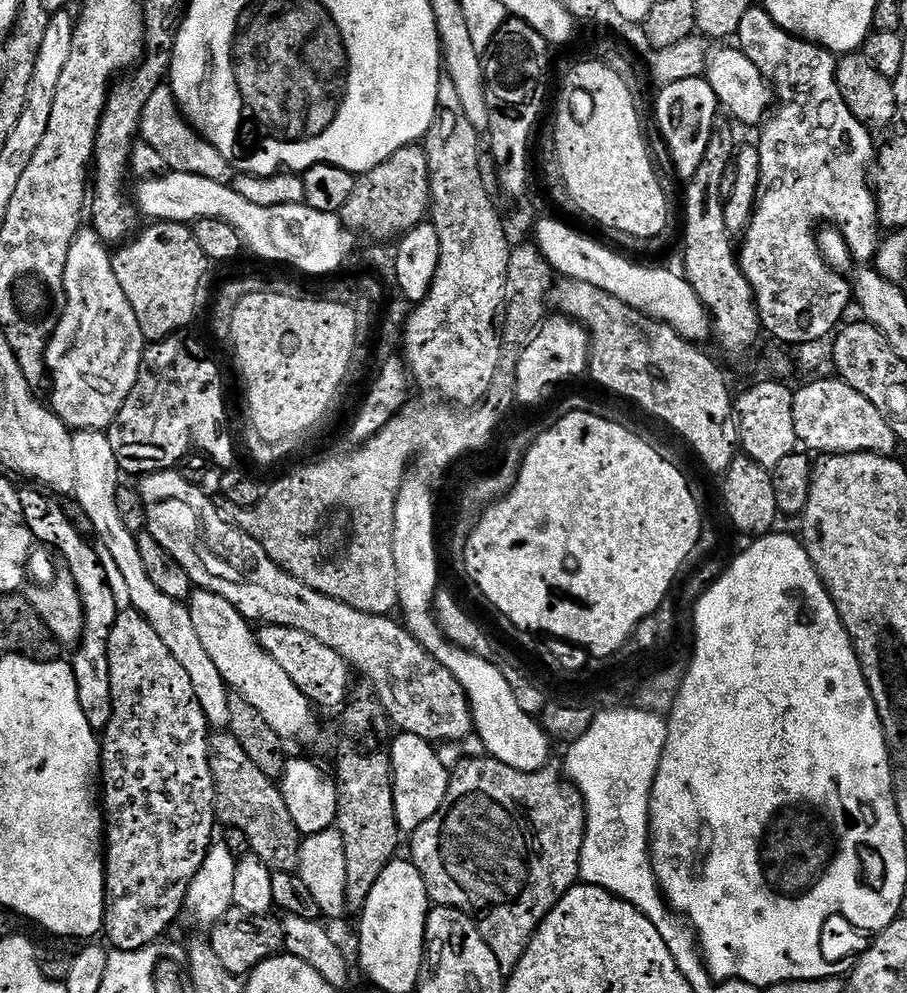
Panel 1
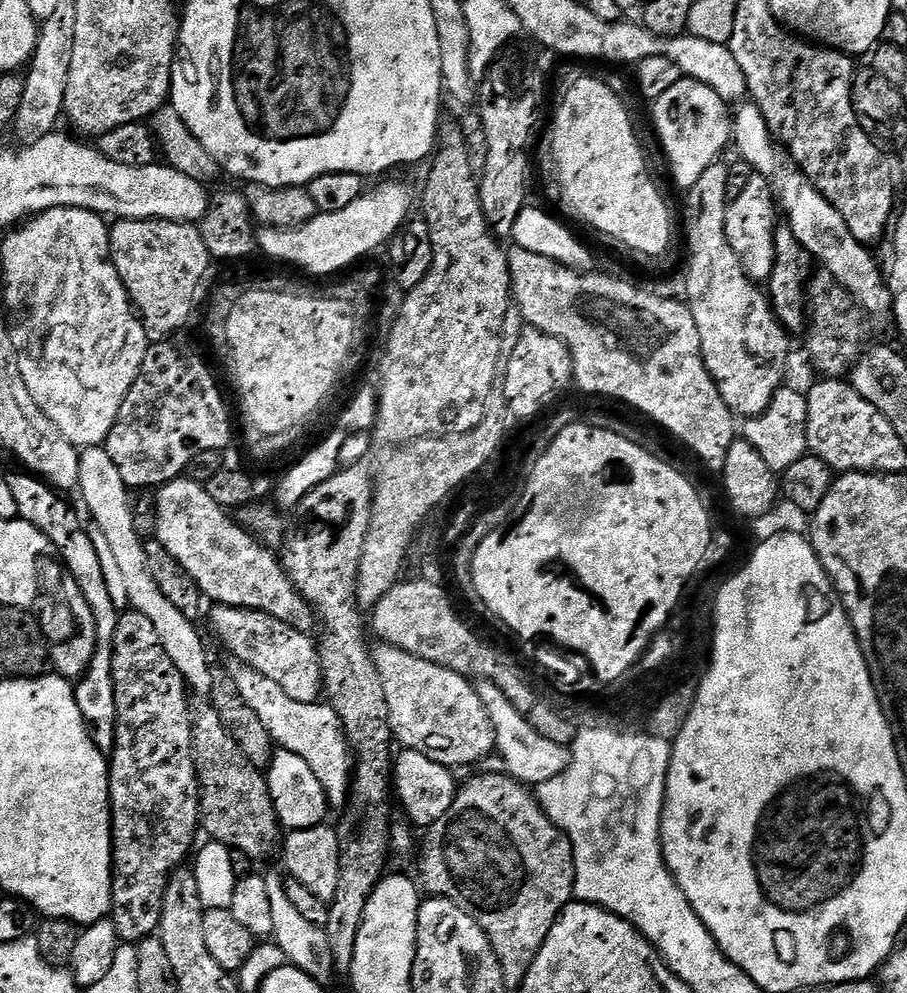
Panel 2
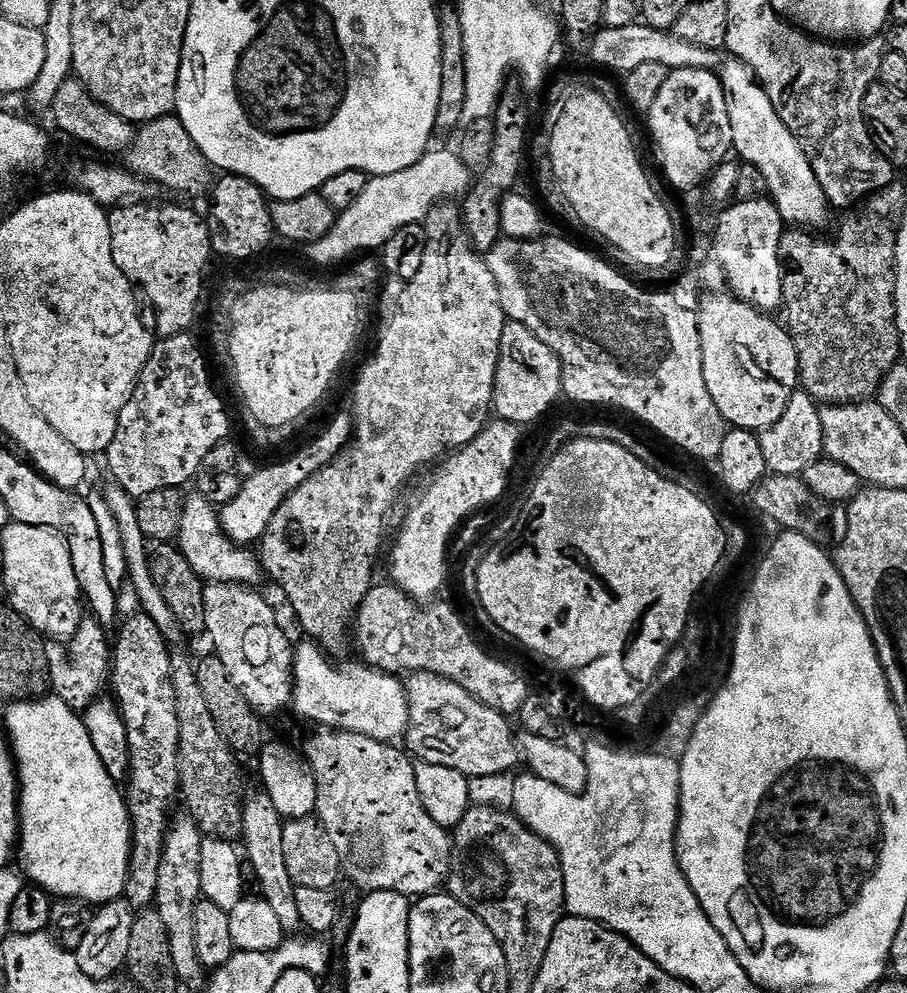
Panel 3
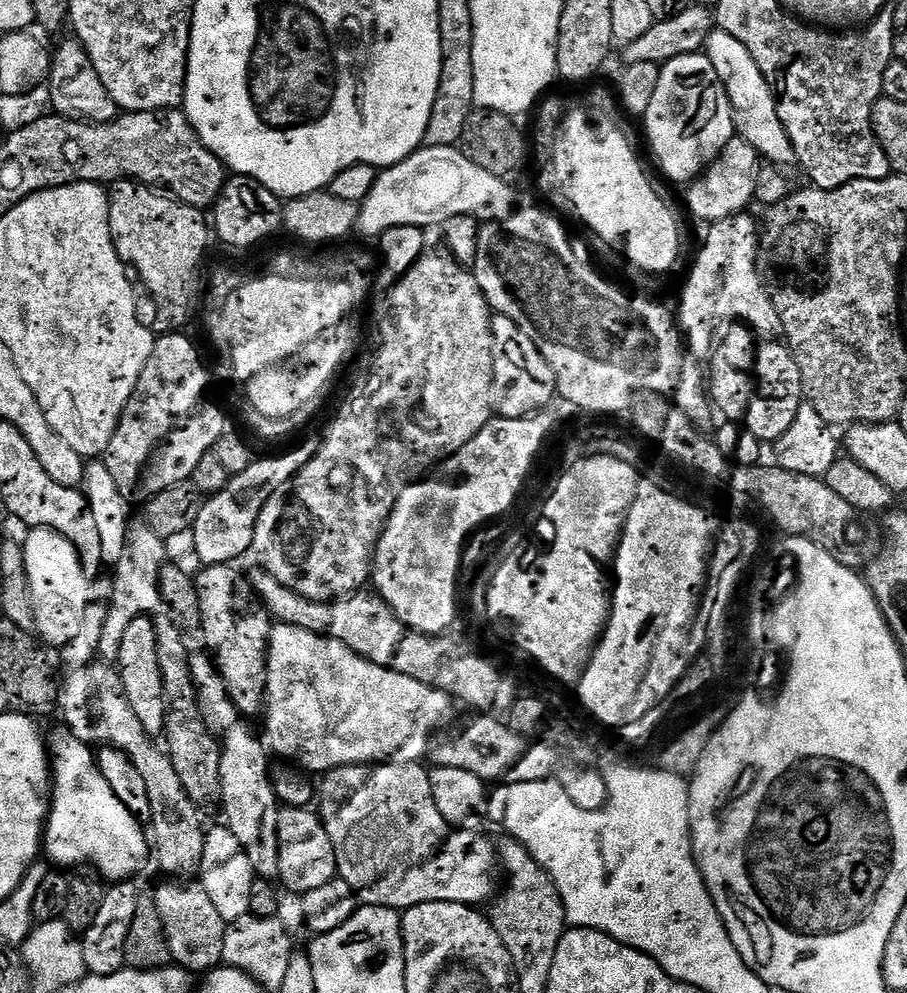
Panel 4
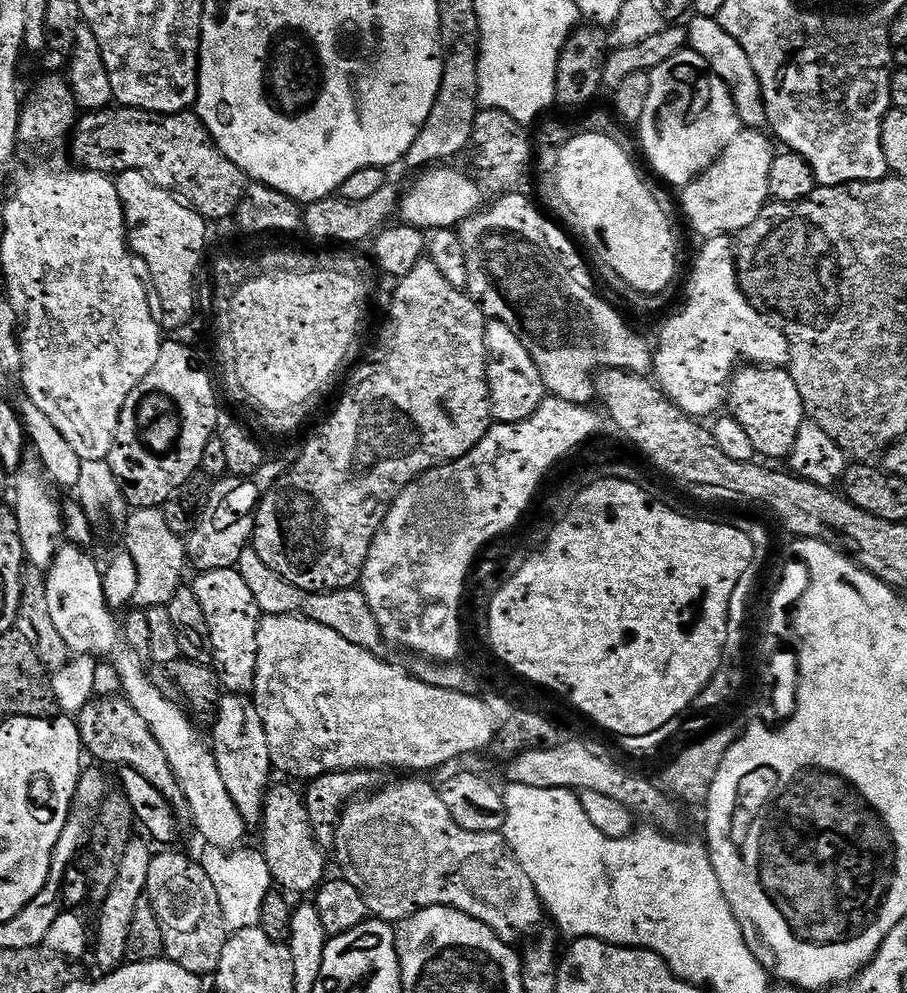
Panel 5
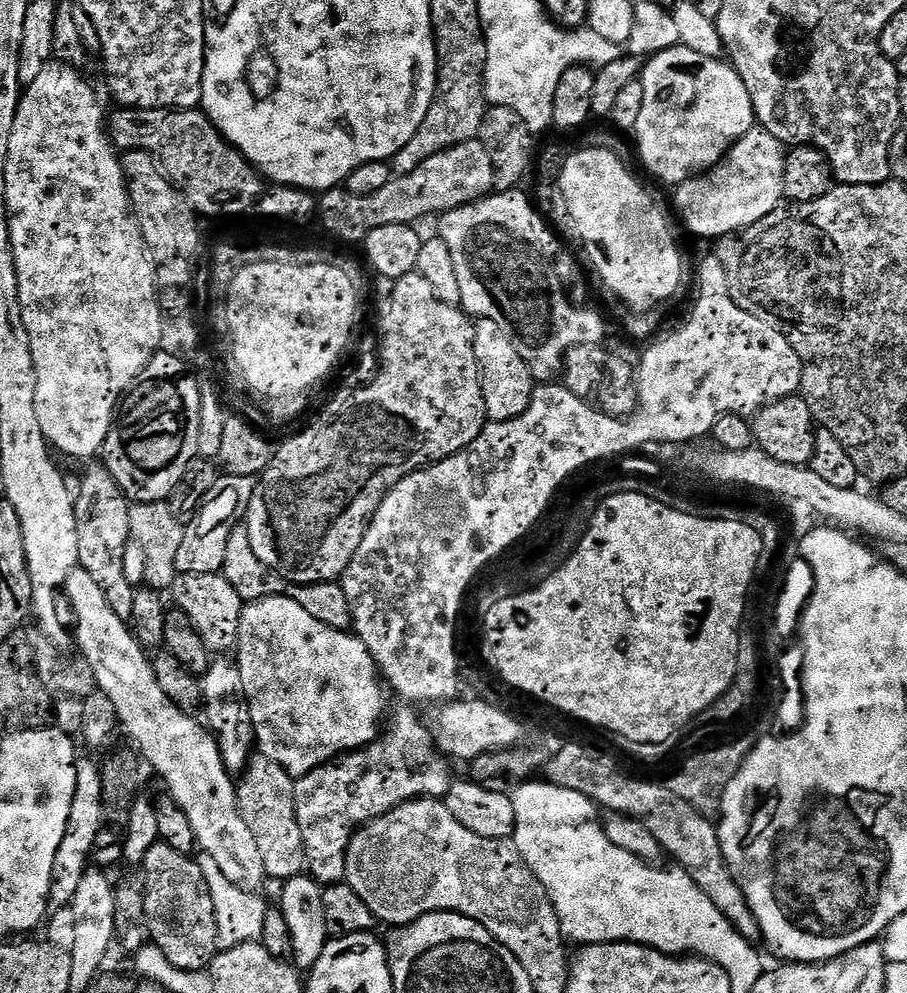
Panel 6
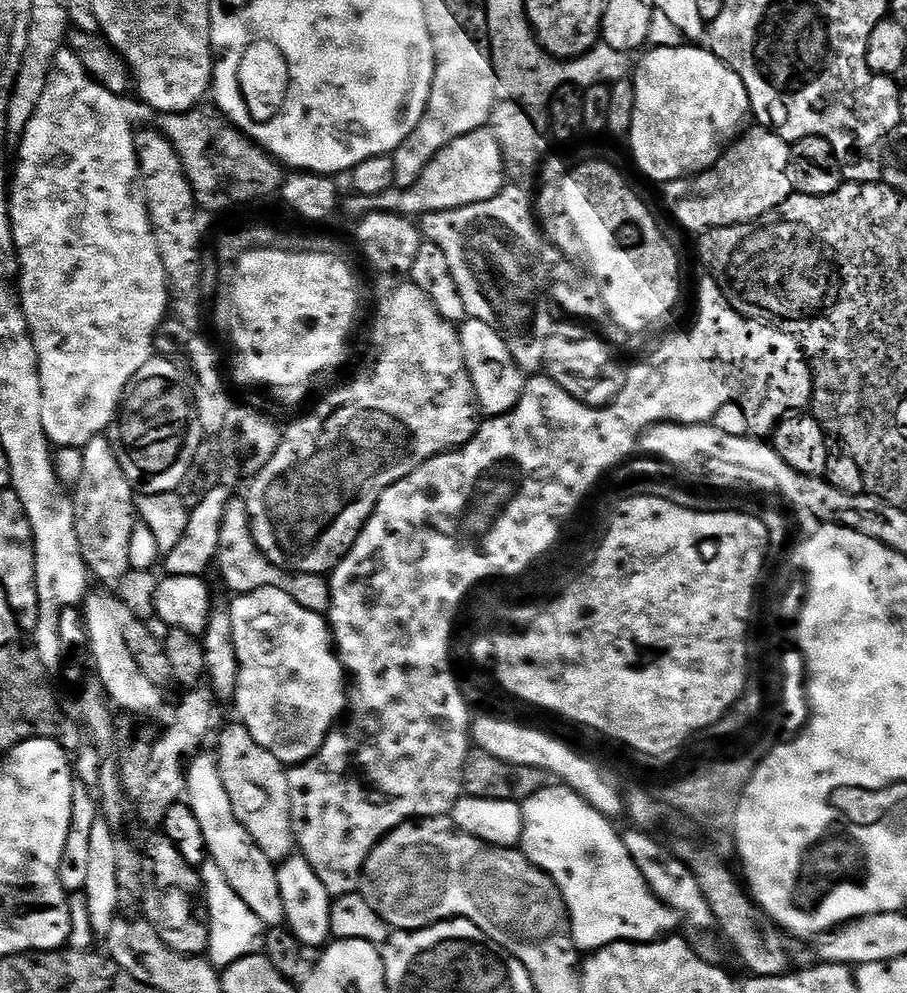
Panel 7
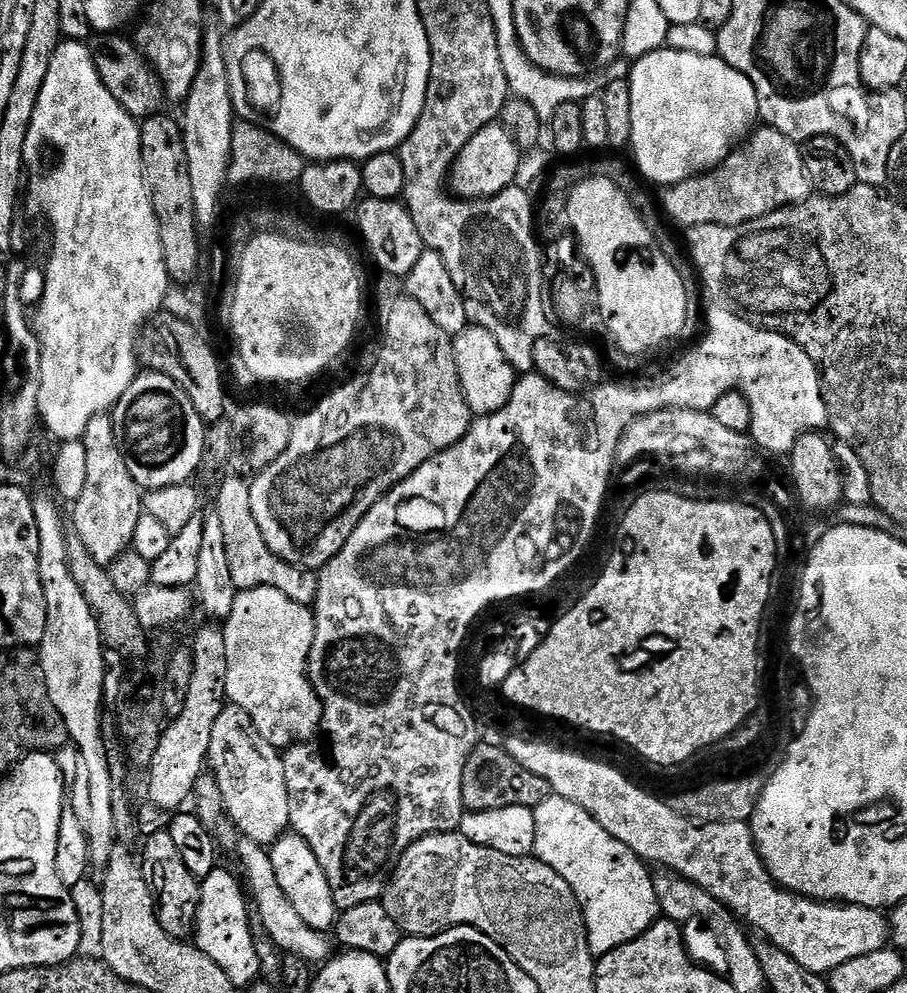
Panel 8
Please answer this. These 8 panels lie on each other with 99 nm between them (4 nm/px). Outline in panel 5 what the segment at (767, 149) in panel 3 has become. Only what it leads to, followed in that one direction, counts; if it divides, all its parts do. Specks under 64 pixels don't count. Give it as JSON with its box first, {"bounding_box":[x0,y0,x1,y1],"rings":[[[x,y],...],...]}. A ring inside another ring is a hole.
{"bounding_box":[686,15,768,129],"rings":[[[693,15],[687,21],[686,31],[691,51],[706,58],[712,72],[722,78],[731,92],[741,125],[744,128],[763,129],[768,123],[768,115],[762,98],[762,86],[758,82],[758,74],[754,74],[754,66],[750,66],[750,58],[746,58],[746,50],[742,50],[742,46],[734,38],[730,38],[726,30],[722,30],[719,19],[710,16]]]}

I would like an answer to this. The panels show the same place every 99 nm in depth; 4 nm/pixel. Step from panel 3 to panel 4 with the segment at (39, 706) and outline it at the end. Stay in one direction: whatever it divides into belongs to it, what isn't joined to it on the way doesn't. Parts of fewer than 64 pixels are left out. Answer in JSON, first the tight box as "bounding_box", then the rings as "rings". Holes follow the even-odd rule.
{"bounding_box":[42,726,150,882],"rings":[[[60,726],[60,729],[53,736],[50,736],[50,763],[52,765],[52,802],[48,809],[48,819],[44,825],[42,837],[42,848],[46,856],[48,852],[49,858],[54,863],[61,864],[61,866],[56,865],[61,869],[72,868],[75,864],[86,864],[82,866],[88,866],[88,863],[92,860],[93,866],[91,865],[91,867],[108,882],[131,881],[133,878],[136,878],[134,876],[138,875],[147,866],[148,860],[150,864],[150,840],[146,835],[145,825],[141,821],[136,820],[134,814],[130,814],[130,810],[126,810],[126,806],[122,806],[122,802],[118,802],[118,794],[114,794],[114,790],[110,790],[110,785],[107,784],[106,778],[102,778],[100,769],[96,766],[96,756],[93,749],[89,745],[82,743],[72,732],[69,732],[67,727]]]}

